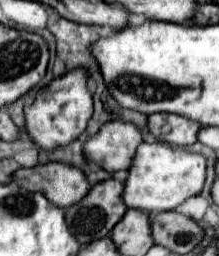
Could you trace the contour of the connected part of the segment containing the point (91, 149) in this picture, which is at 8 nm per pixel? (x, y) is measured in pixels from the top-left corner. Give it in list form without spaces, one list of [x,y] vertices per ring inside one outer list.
[[[110,121],[102,125],[96,135],[86,139],[84,155],[100,169],[114,173],[130,167],[140,143],[142,135],[134,123]]]

